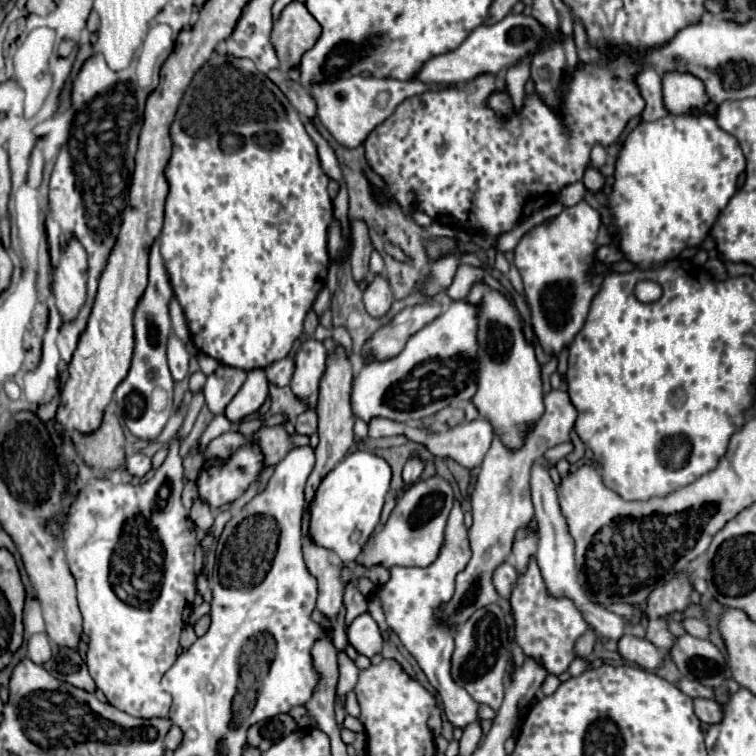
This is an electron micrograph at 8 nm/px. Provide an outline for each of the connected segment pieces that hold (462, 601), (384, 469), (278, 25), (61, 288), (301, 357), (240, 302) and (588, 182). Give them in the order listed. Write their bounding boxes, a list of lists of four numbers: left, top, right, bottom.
[[436,389,578,629],[310,451,390,565],[272,1,320,73],[52,241,88,323],[290,339,326,409],[160,53,334,371],[582,167,604,195]]

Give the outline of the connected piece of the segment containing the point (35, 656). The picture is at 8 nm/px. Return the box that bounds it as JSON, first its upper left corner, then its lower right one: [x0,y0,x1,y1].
[28,633,52,665]

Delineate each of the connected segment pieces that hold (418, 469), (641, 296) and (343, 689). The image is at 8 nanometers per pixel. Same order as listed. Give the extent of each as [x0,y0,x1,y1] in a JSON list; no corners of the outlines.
[[402,459,424,487],[634,281,662,303],[336,653,358,695]]

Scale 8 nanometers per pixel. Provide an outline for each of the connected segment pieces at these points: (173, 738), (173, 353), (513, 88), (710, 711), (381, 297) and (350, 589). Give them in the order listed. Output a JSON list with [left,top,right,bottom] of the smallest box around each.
[[166,727,182,751],[168,335,190,381],[506,63,530,113],[694,699,722,725],[364,277,394,319],[344,581,368,623]]

